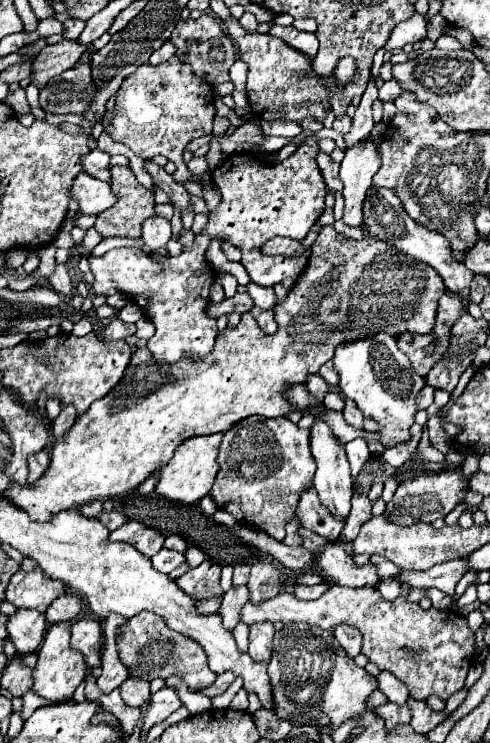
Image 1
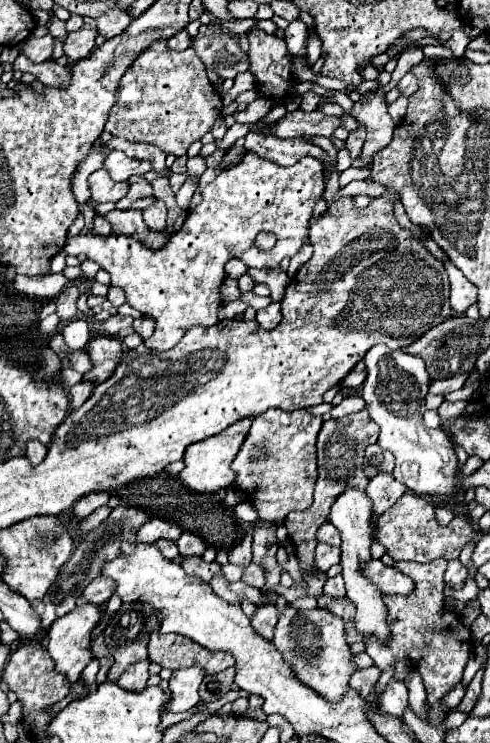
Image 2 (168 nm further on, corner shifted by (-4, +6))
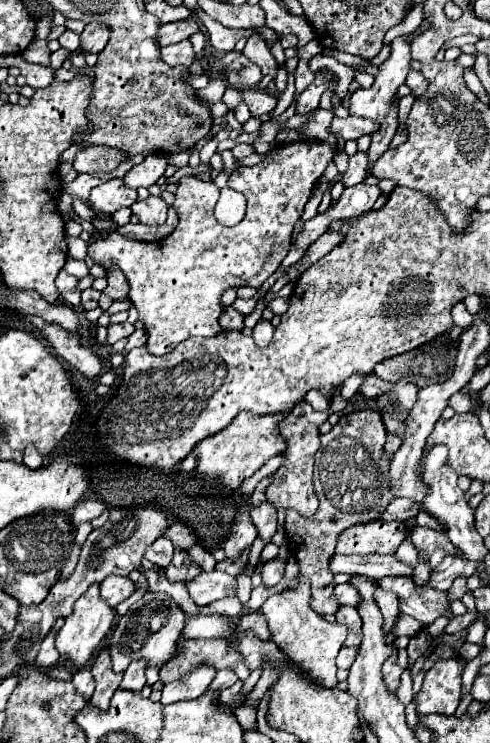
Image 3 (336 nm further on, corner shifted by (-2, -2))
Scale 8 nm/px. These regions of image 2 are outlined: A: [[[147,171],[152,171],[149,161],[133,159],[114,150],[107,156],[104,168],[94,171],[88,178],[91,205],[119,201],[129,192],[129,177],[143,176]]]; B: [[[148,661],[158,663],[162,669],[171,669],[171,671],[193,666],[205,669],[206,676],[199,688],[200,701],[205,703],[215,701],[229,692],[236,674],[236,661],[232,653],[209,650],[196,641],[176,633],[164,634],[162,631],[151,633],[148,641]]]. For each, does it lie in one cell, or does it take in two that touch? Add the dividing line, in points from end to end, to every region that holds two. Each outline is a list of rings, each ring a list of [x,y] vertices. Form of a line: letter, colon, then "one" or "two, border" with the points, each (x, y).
A: two, border (104, 168), (114, 180), (127, 182)
B: two, border (234, 666), (220, 670), (206, 674)

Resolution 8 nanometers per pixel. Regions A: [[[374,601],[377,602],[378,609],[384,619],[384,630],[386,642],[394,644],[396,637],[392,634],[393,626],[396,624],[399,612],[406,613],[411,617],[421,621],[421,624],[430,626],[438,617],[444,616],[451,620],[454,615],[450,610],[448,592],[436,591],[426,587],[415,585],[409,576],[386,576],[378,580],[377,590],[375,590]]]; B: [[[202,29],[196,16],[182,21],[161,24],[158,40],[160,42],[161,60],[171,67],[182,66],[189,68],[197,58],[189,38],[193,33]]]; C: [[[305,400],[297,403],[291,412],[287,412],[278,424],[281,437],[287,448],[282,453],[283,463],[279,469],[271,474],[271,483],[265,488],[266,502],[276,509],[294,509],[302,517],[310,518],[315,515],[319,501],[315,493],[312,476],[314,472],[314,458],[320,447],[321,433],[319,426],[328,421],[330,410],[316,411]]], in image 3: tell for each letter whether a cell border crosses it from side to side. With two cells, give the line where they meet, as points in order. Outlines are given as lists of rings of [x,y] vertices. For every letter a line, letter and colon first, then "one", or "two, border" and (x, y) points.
A: two, border (377, 586), (394, 594), (399, 601), (400, 611)
B: two, border (188, 39), (184, 38), (178, 42), (161, 47)
C: one

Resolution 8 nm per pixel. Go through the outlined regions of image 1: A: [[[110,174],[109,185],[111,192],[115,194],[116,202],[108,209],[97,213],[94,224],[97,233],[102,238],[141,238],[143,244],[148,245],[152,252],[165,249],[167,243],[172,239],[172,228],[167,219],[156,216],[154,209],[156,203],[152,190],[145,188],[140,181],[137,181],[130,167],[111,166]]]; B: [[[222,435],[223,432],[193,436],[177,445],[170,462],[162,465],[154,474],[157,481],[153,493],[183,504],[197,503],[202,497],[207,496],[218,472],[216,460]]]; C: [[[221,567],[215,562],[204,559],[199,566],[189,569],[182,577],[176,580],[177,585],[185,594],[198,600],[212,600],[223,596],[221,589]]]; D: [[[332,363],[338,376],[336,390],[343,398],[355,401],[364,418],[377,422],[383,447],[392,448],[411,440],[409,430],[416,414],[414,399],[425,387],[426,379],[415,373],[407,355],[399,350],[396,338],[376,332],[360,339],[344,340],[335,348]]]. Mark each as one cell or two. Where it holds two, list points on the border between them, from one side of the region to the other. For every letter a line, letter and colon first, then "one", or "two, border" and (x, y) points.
A: two, border (155, 216), (152, 215), (141, 225), (140, 237)
B: one
C: one
D: one

